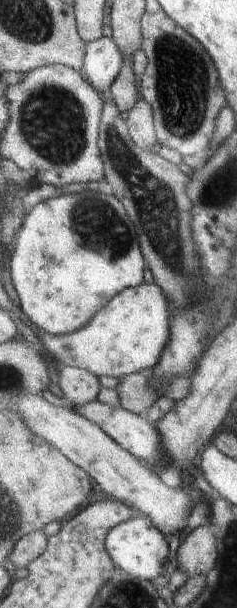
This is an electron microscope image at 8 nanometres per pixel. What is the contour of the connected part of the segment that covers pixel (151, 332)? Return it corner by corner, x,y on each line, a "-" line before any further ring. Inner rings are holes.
156,282
131,287
118,294
93,321
71,334
56,335
39,330
47,351
64,366
87,369
99,376
122,378
149,372
161,361
172,335
171,302

